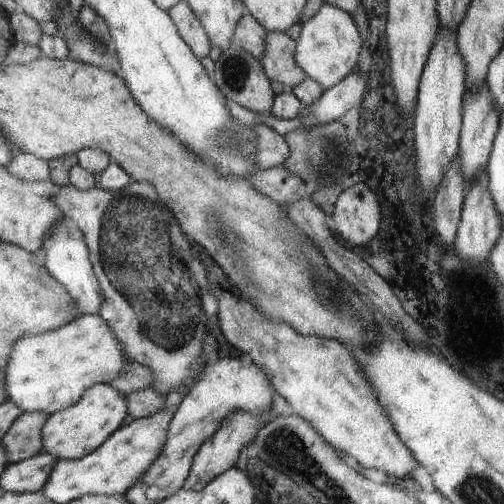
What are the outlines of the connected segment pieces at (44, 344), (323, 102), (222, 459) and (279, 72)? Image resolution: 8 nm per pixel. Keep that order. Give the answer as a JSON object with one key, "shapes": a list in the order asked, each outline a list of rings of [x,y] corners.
{"shapes":[[[[84,315],[70,324],[34,337],[20,338],[12,350],[10,364],[6,368],[6,392],[8,400],[16,402],[22,410],[28,412],[46,412],[53,414],[62,412],[78,404],[84,393],[97,384],[112,384],[120,376],[130,374],[130,356],[124,352],[120,338],[114,328],[100,315]]],[[[361,71],[349,74],[330,90],[325,90],[312,106],[303,105],[300,116],[306,117],[305,126],[342,120],[348,110],[360,109],[366,98],[366,78]]],[[[266,410],[262,416],[258,414],[248,414],[248,412],[236,412],[230,414],[224,420],[224,426],[204,444],[203,449],[200,450],[199,456],[196,457],[195,464],[191,470],[191,476],[188,479],[186,490],[196,490],[196,492],[204,492],[208,485],[211,485],[216,478],[227,473],[228,470],[235,468],[239,464],[240,452],[244,450],[246,444],[251,445],[252,440],[257,438],[258,430],[275,415],[270,414],[270,410]]],[[[267,32],[264,40],[264,70],[272,82],[284,84],[289,90],[304,81],[306,74],[294,60],[297,42],[288,34]]]]}

